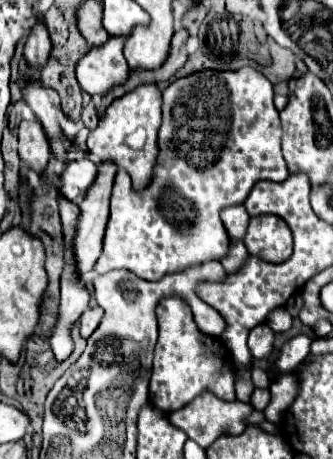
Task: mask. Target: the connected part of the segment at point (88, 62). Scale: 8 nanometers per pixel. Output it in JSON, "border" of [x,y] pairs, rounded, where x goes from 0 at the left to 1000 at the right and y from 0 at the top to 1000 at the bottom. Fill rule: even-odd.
{"border":[[[330,78],[324,92],[276,100],[228,139],[228,170],[252,200],[300,218],[336,187],[384,170],[384,135],[366,118],[372,78]]]}

